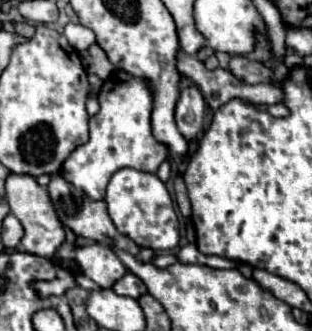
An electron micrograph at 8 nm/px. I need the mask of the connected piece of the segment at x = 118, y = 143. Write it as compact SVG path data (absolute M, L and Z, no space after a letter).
M116 72L102 84L102 90L98 94L100 112L90 118L90 140L78 146L78 150L74 150L74 154L70 154L62 166L62 176L94 200L104 198L106 184L116 170L138 168L142 172L154 174L168 156L166 146L156 142L150 130L150 90L142 80L122 74L124 72Z

